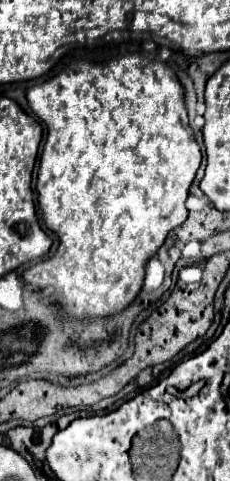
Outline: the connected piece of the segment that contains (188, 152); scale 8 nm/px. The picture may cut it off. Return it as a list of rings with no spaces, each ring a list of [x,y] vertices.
[[[130,53],[130,55],[124,55],[124,57],[116,57],[108,63],[76,61],[76,63],[68,65],[62,73],[50,77],[44,83],[34,85],[32,89],[28,89],[26,99],[28,99],[28,105],[30,105],[32,113],[36,117],[40,117],[46,123],[46,129],[48,129],[46,143],[44,143],[42,157],[40,157],[36,191],[38,191],[38,205],[40,205],[40,211],[42,211],[42,219],[44,219],[46,227],[58,235],[60,245],[58,245],[56,253],[46,263],[36,263],[36,265],[28,267],[22,275],[22,279],[24,279],[26,285],[30,285],[36,291],[44,291],[52,285],[54,303],[62,309],[62,313],[66,313],[68,317],[72,317],[78,323],[114,317],[120,311],[124,311],[136,299],[136,295],[140,293],[148,259],[152,259],[158,253],[158,249],[164,245],[166,235],[172,229],[176,229],[178,225],[182,225],[188,217],[188,209],[186,209],[184,203],[186,203],[186,197],[188,197],[188,189],[190,189],[190,185],[196,177],[198,167],[200,167],[202,153],[200,153],[200,147],[198,147],[198,143],[192,135],[192,129],[188,125],[188,113],[186,113],[186,105],[184,105],[182,85],[178,81],[178,77],[174,75],[174,71],[166,63],[156,61],[148,53]]]

